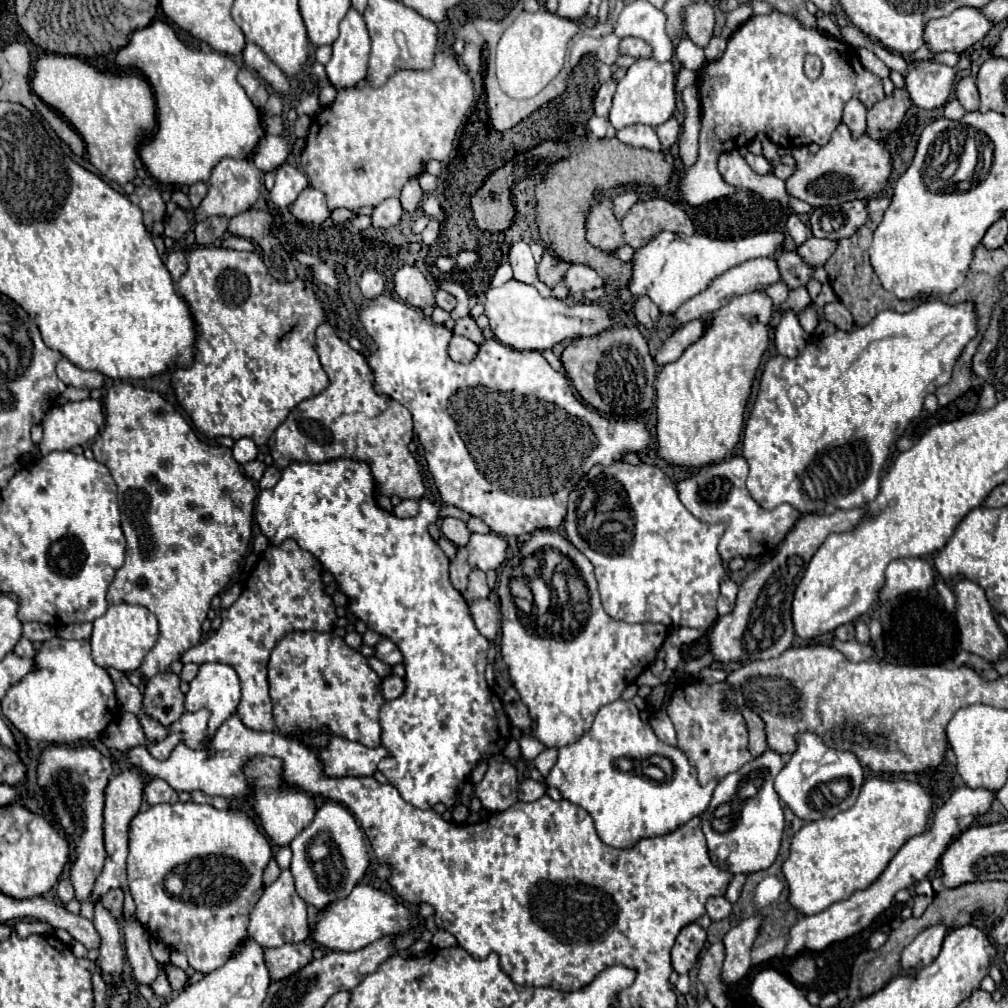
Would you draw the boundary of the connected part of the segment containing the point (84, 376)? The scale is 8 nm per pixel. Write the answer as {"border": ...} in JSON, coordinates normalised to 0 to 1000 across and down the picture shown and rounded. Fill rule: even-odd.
{"border":[[[62,355],[56,361],[56,371],[58,375],[65,381],[65,383],[73,383],[73,385],[101,385],[103,383],[103,373],[97,369],[87,369],[87,367],[79,367],[77,363],[73,363],[71,359],[67,359],[65,355]]]}

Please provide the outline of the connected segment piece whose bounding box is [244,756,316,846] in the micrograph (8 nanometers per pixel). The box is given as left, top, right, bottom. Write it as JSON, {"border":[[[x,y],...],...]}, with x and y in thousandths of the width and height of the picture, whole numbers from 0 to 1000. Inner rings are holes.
{"border":[[[252,752],[244,762],[244,770],[252,780],[252,788],[248,790],[248,798],[254,804],[258,815],[262,817],[262,825],[268,829],[270,835],[276,839],[286,839],[310,813],[313,808],[313,798],[302,786],[296,786],[280,778],[280,756],[276,752]]]}

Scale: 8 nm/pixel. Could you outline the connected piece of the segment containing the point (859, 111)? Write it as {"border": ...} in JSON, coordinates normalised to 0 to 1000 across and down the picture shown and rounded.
{"border":[[[845,97],[841,99],[841,103],[837,105],[837,115],[835,115],[835,121],[845,129],[847,135],[853,135],[857,133],[859,129],[859,107],[857,103],[853,103],[853,99]]]}

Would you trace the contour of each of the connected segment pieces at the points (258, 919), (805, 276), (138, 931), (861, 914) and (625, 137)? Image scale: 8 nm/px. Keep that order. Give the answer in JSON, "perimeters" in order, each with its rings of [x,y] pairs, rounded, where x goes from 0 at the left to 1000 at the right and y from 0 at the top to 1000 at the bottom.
{"perimeters":[[[[280,863],[278,871],[262,881],[262,887],[254,895],[248,915],[246,915],[246,931],[256,935],[260,940],[276,940],[282,937],[302,935],[306,931],[306,913],[304,913],[304,897],[294,887],[292,871],[288,863]]],[[[772,250],[770,254],[770,262],[774,266],[774,274],[776,280],[782,286],[792,286],[792,284],[800,284],[804,276],[810,276],[812,280],[821,280],[821,272],[815,264],[812,266],[804,266],[796,260],[796,256],[790,250]]],[[[133,909],[125,911],[123,915],[123,938],[125,938],[125,948],[127,948],[127,954],[131,956],[135,974],[149,978],[157,966],[157,954],[149,944],[143,919]]],[[[960,780],[950,782],[942,790],[942,794],[935,802],[929,804],[929,808],[925,812],[925,819],[917,827],[903,831],[891,843],[891,847],[883,853],[881,861],[873,867],[871,873],[867,873],[857,883],[849,883],[841,893],[825,897],[821,903],[817,903],[813,907],[794,909],[792,915],[784,923],[784,935],[780,938],[780,948],[790,948],[794,944],[813,944],[819,938],[823,938],[825,935],[833,935],[833,933],[839,933],[839,931],[855,925],[871,907],[875,907],[885,897],[887,887],[891,883],[903,881],[905,877],[911,877],[913,873],[917,873],[921,869],[921,865],[929,859],[929,855],[935,849],[935,845],[938,843],[938,839],[948,829],[952,829],[970,810],[980,806],[984,794],[986,794],[986,786],[982,786],[982,784],[974,784],[974,782],[966,784]]],[[[623,125],[611,131],[611,137],[623,145],[629,147],[641,147],[647,151],[655,149],[655,139],[653,133],[649,131],[649,127],[645,125]]]]}

